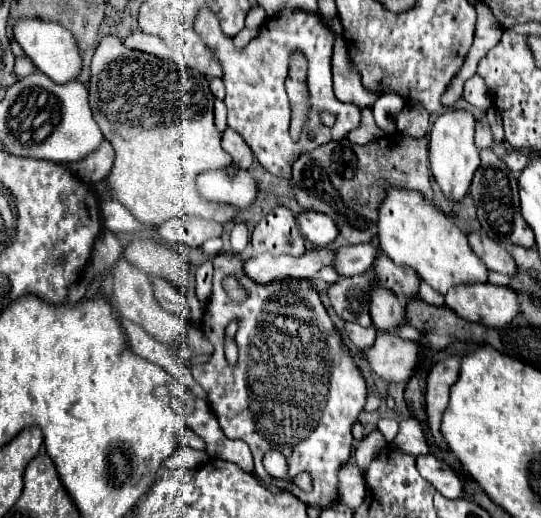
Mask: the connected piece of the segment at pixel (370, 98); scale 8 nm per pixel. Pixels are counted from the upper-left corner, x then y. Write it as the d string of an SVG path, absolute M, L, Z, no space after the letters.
M336 37L334 45L334 57L332 57L332 75L334 75L334 97L342 103L350 101L358 107L372 107L378 99L376 93L370 93L364 89L358 71L354 69L350 61L350 53L346 43Z

